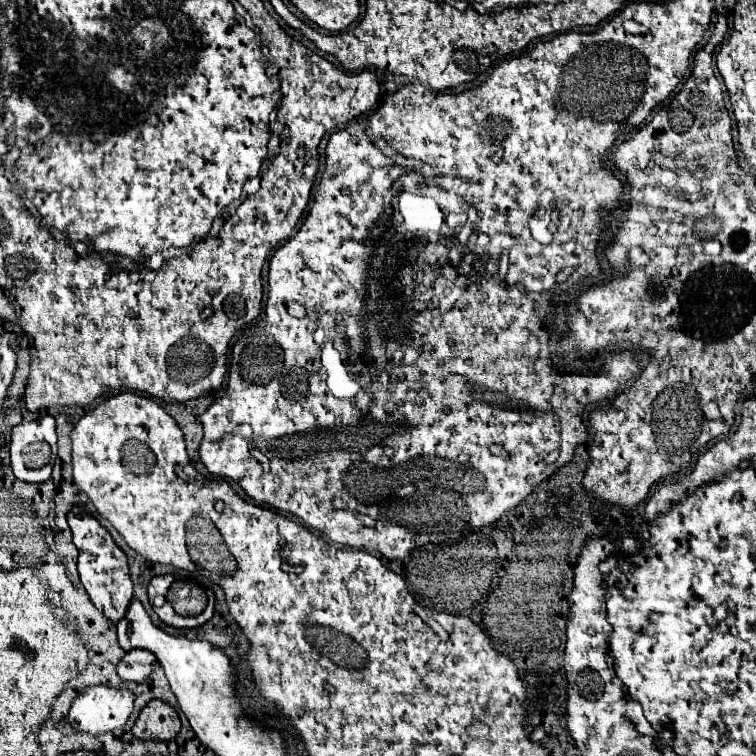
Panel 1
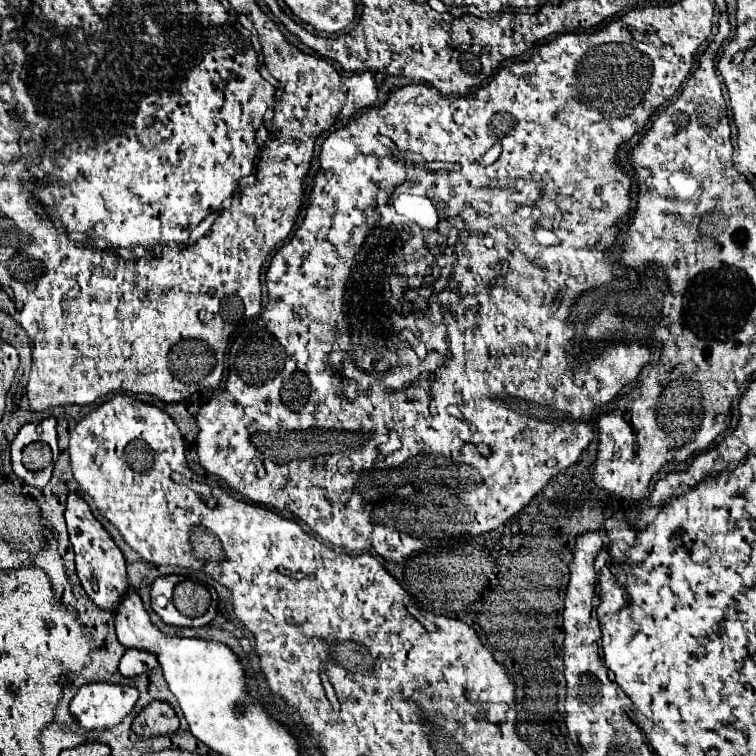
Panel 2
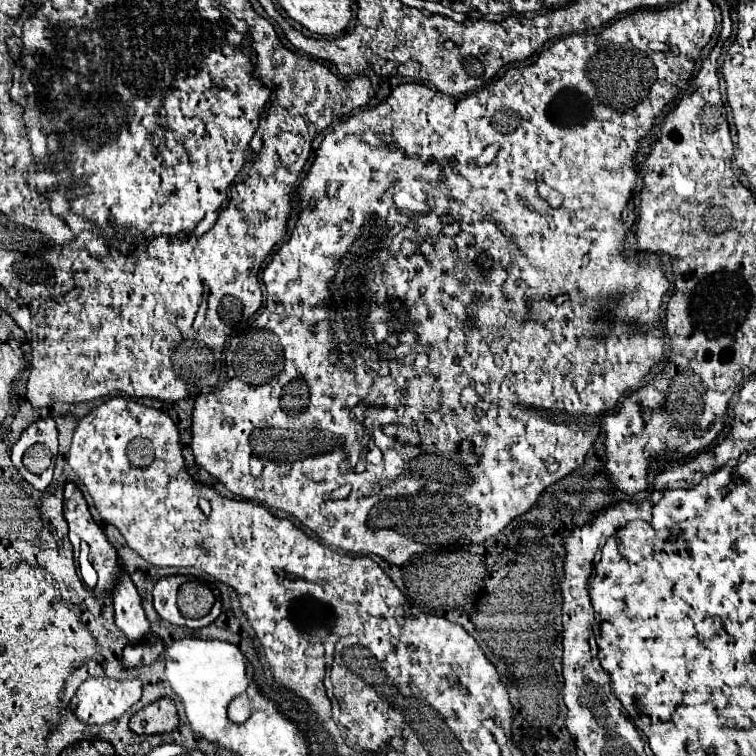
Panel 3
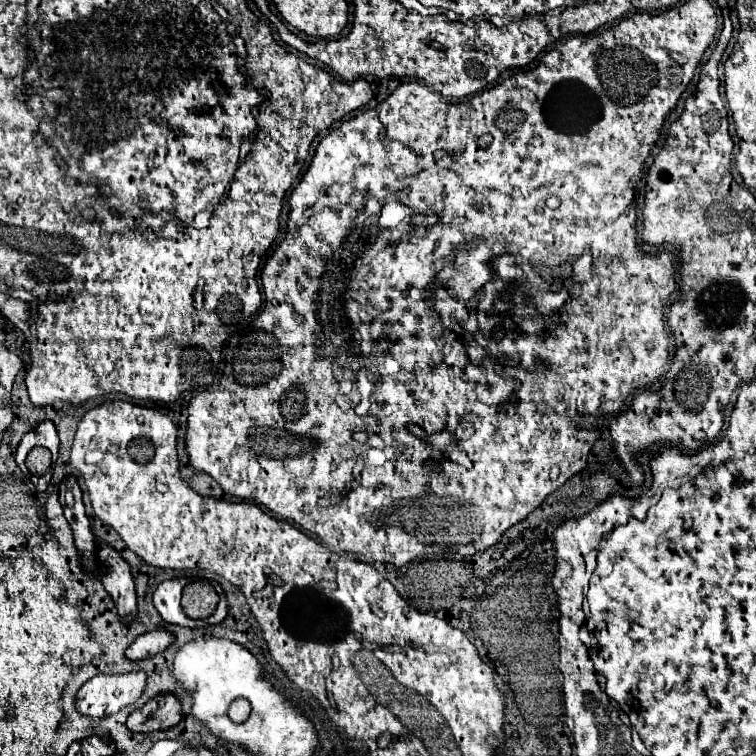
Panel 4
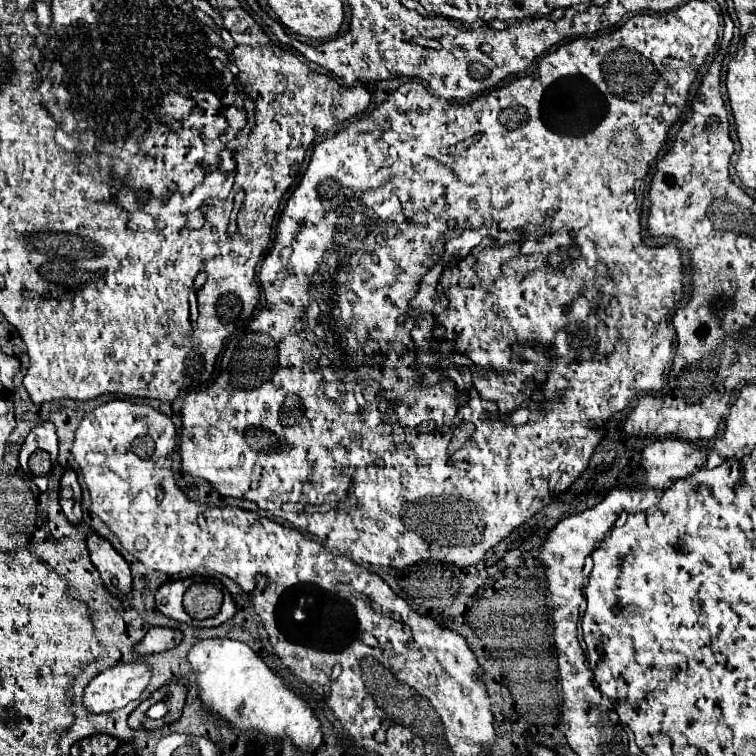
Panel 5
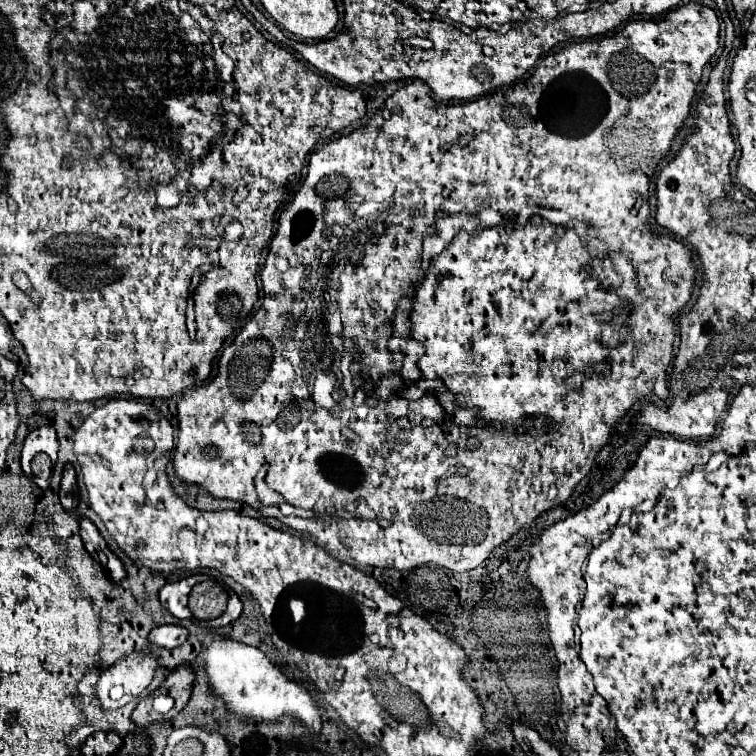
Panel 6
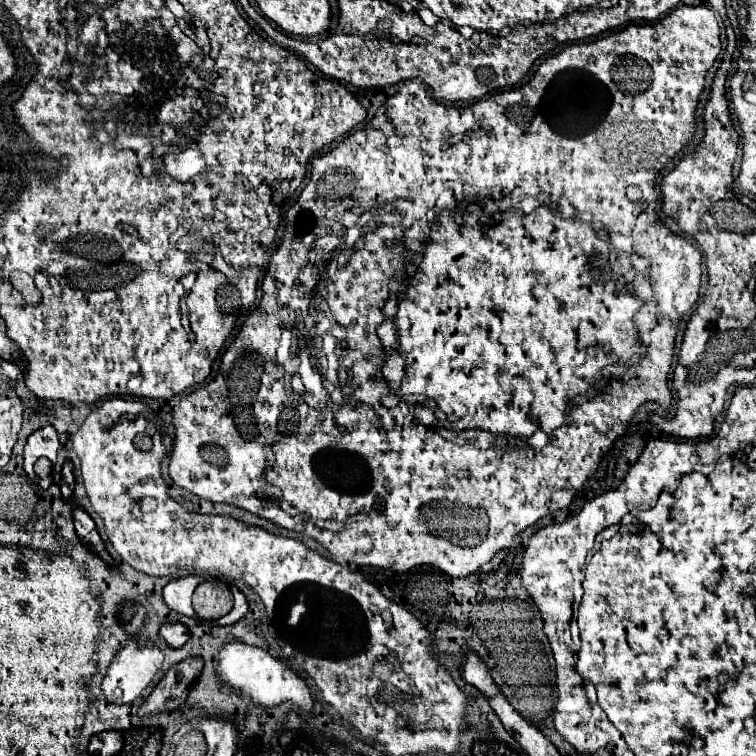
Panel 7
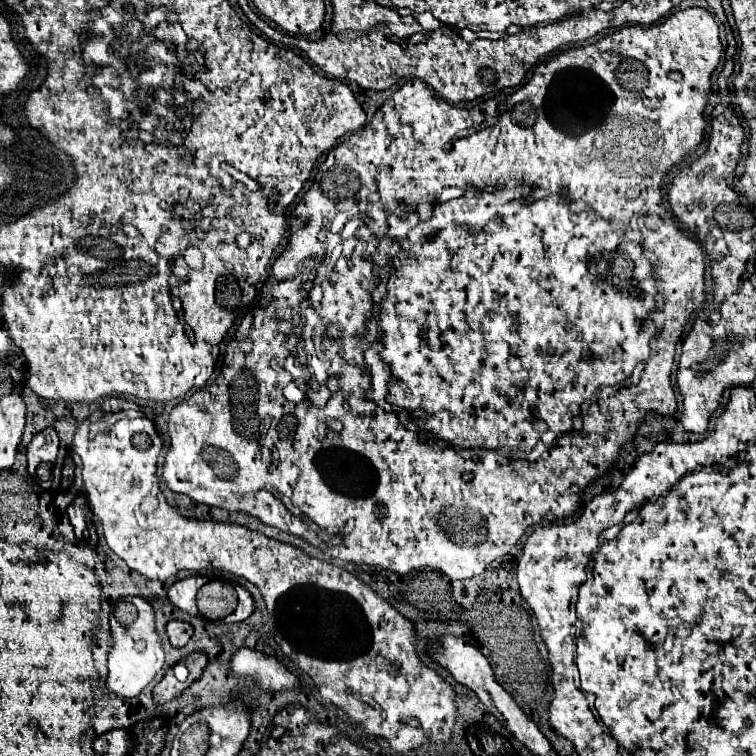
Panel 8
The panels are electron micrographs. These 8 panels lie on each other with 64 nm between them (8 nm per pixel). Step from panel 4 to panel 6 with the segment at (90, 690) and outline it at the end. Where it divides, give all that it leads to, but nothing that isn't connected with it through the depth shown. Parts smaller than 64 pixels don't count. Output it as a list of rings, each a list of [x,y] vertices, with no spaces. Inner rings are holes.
[[[130,654],[102,672],[96,694],[104,708],[120,708],[136,700],[142,690],[152,682],[158,660],[148,654]]]

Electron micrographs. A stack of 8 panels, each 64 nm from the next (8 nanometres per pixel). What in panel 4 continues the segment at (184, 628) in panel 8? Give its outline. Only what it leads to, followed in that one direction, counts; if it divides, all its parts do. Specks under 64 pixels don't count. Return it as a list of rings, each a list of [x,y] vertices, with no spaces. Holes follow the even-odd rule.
[[[158,628],[158,630],[152,630],[152,632],[146,632],[142,636],[136,638],[136,642],[126,650],[126,658],[130,660],[144,660],[144,658],[152,658],[160,652],[164,652],[170,642],[174,642],[174,634],[170,634],[168,630],[164,628]]]

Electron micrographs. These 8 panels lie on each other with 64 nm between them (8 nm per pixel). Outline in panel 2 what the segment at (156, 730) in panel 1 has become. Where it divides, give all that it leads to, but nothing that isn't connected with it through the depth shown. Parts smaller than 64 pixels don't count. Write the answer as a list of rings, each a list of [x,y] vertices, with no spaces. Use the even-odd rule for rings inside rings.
[[[150,702],[132,722],[138,736],[162,736],[178,730],[178,716],[168,702]]]

